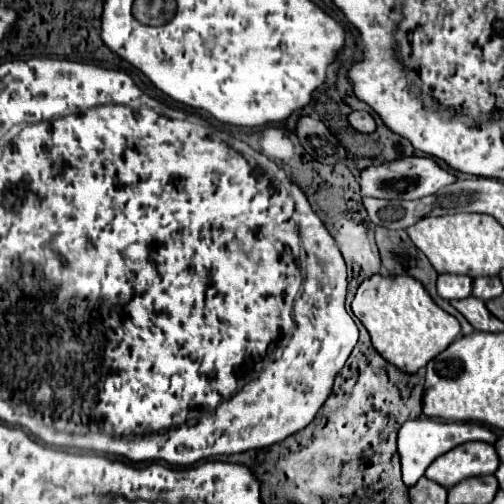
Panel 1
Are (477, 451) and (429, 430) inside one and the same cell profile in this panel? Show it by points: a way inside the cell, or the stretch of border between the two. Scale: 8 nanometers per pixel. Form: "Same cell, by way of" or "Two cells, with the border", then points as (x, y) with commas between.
Two cells, with the border (433, 462), (439, 459), (440, 455), (445, 455), (448, 451), (452, 451), (454, 447), (462, 446), (464, 443), (483, 441), (484, 443), (494, 445)

